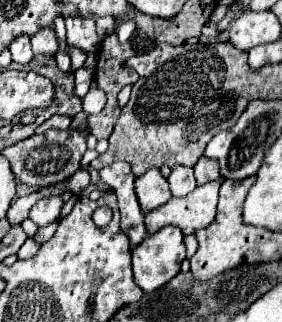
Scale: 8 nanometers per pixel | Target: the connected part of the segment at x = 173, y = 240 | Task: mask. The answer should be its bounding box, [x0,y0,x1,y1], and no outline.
[132,226,186,292]

